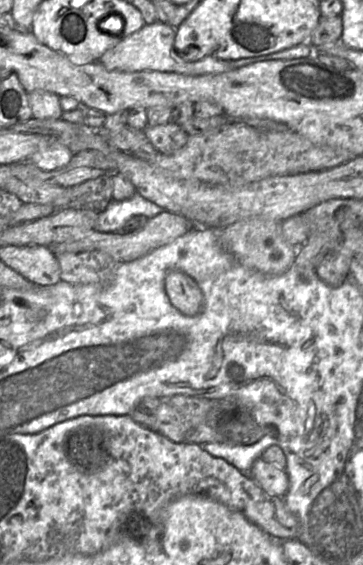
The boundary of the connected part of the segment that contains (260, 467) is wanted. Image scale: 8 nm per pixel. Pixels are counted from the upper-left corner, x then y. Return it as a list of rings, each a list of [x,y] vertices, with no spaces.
[[[263,457],[255,460],[248,475],[270,495],[283,498],[288,491],[289,478],[287,473],[265,461]]]

